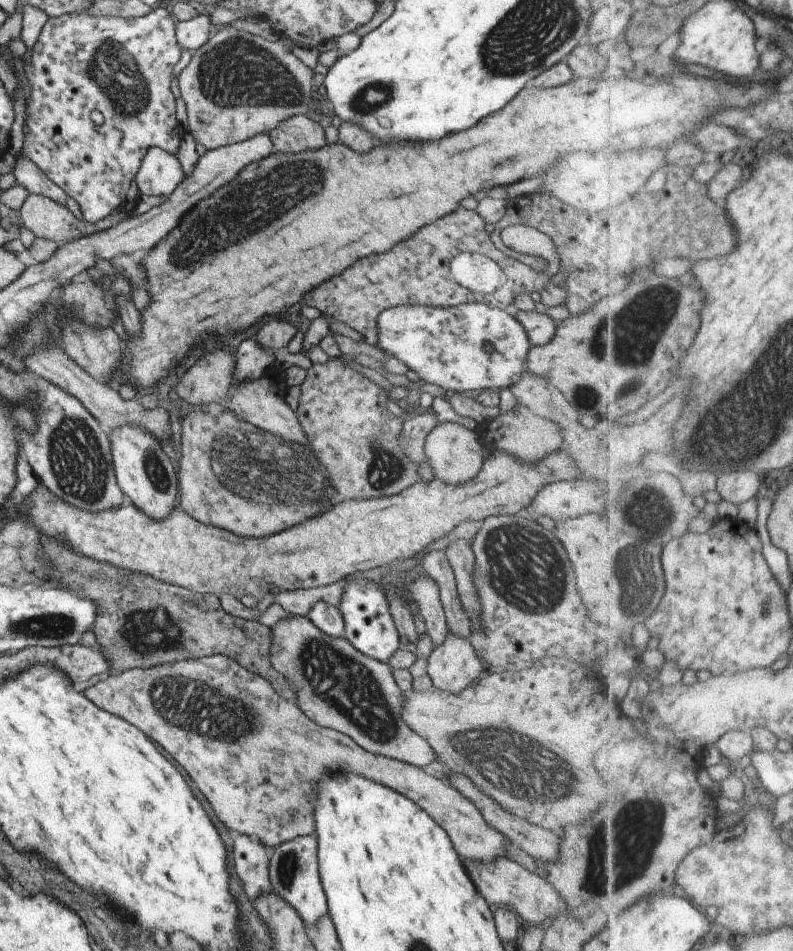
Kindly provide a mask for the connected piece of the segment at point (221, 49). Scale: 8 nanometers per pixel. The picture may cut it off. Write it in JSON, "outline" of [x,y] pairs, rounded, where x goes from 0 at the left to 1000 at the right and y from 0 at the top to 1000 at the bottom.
{"outline":[[[284,26],[269,34],[256,48],[241,55],[238,67],[223,80],[223,88],[236,117],[233,139],[243,144],[246,150],[261,159],[294,152],[322,141],[338,141],[359,124],[383,121],[393,113],[405,114],[402,82],[396,80],[392,72],[372,61],[359,42],[353,38],[349,44],[339,44]]]}

